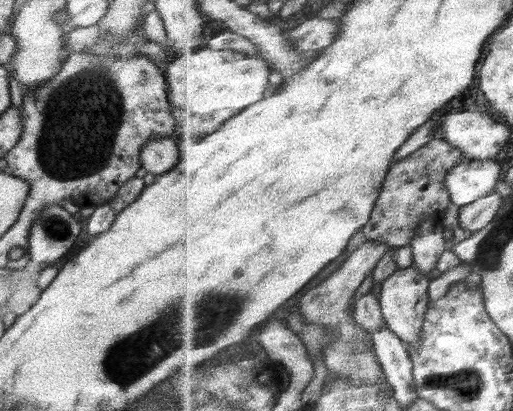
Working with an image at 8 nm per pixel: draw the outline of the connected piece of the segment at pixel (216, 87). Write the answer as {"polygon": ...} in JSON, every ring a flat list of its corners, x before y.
{"polygon":[[206,44,196,53,162,57,162,65,168,102,172,116,178,122,175,137,204,137,214,134,242,110,269,95,271,64,258,55,236,50,216,50]]}

